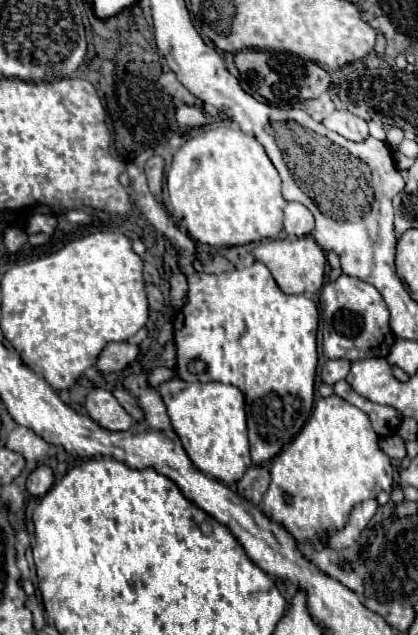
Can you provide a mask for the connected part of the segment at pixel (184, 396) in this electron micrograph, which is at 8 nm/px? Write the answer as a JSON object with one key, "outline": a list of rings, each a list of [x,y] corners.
{"outline":[[[173,378],[159,386],[161,398],[177,436],[183,442],[191,462],[203,472],[225,484],[241,480],[243,472],[251,466],[249,438],[245,424],[245,400],[239,388],[219,382],[183,382]]]}

